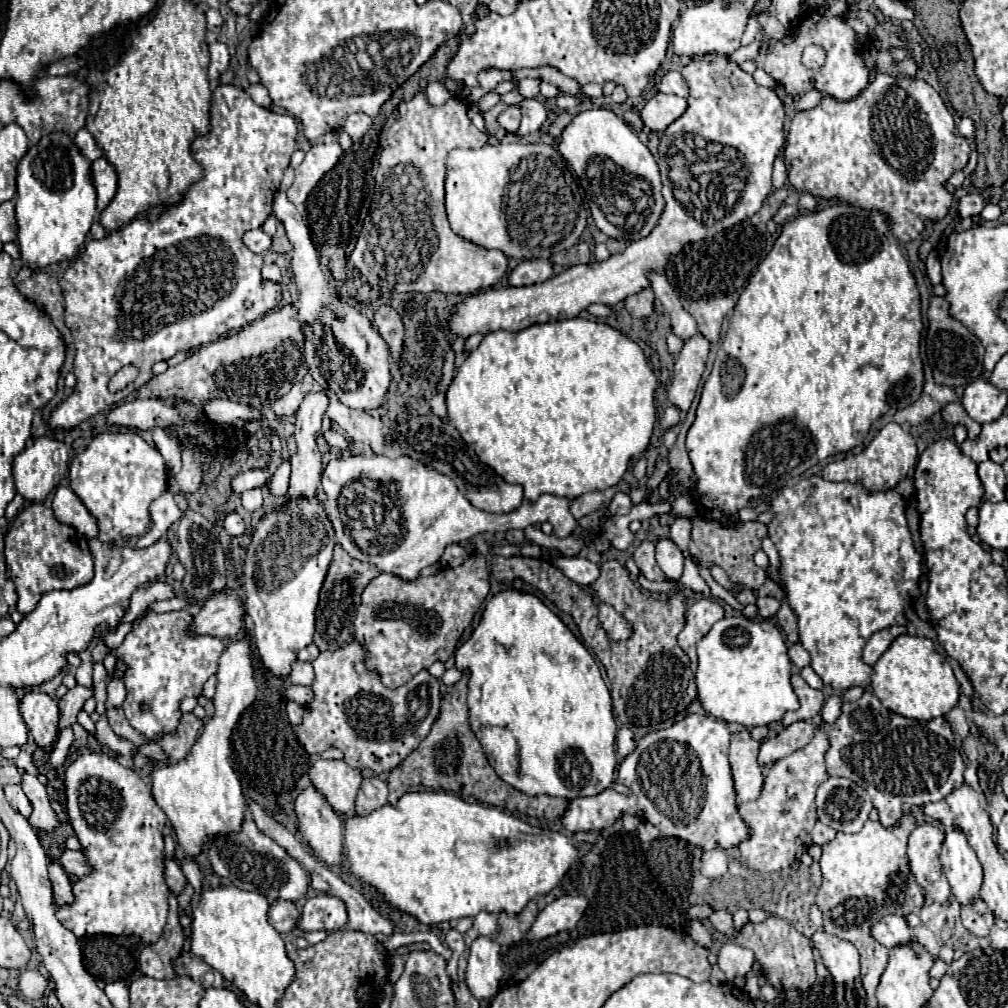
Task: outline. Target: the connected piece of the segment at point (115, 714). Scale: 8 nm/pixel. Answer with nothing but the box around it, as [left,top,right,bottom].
[108,708,146,744]

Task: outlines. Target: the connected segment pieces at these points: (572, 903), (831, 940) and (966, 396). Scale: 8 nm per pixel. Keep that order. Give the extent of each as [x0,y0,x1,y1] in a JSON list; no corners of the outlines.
[[530,896,588,940],[812,932,860,984],[960,380,1006,424]]

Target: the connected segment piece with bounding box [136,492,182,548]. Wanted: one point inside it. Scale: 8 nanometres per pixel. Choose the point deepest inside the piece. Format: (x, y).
(164, 511)

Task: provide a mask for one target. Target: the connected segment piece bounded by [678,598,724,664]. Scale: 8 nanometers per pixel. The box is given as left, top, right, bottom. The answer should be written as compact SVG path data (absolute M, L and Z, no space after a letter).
M702 598L688 608L686 626L678 634L678 644L692 664L696 664L696 642L702 640L720 618L724 618L724 608L716 598Z

